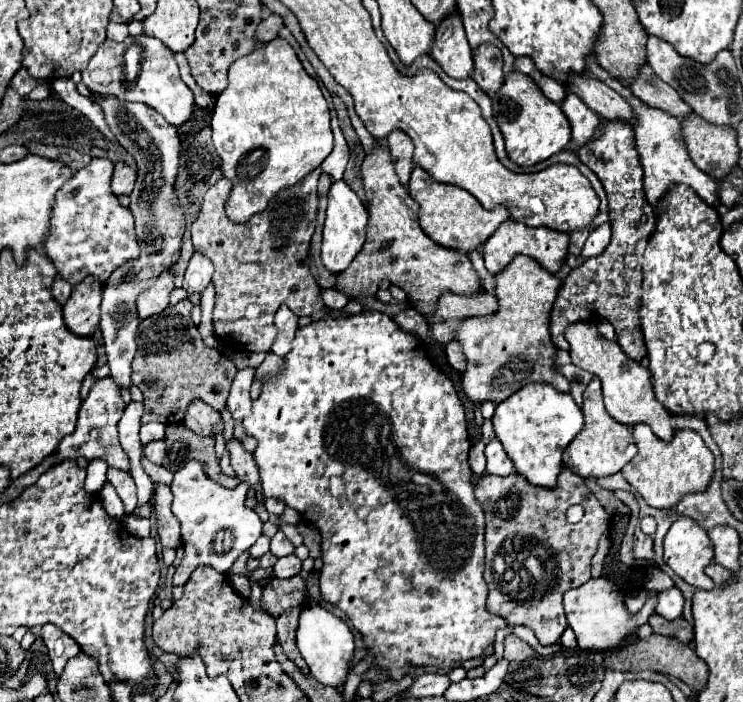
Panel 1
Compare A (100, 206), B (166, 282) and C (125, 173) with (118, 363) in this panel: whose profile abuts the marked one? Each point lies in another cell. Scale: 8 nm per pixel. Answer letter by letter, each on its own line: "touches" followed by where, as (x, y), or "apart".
A: touches (138, 246)
B: touches (144, 291)
C: touches (135, 181)

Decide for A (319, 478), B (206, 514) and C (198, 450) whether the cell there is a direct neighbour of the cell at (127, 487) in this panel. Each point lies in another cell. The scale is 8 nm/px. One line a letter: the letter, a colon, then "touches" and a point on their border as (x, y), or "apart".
A: apart
B: apart
C: apart

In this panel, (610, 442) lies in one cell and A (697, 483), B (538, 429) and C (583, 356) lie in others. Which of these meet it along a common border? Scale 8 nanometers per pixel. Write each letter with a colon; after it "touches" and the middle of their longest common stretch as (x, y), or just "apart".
A: touches (636, 448)
B: touches (573, 436)
C: touches (605, 406)

